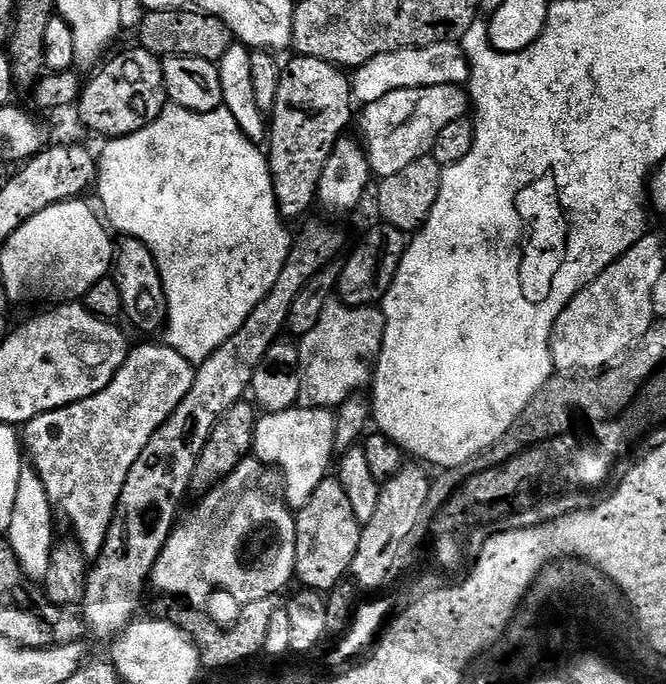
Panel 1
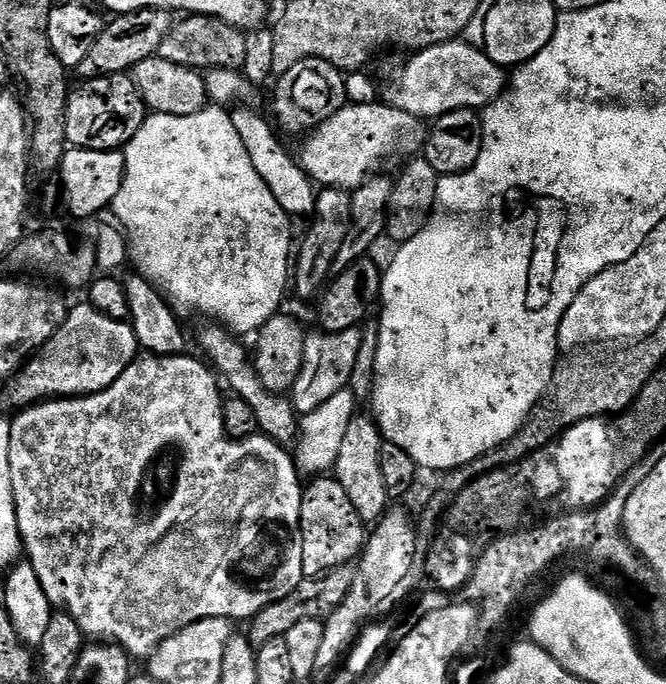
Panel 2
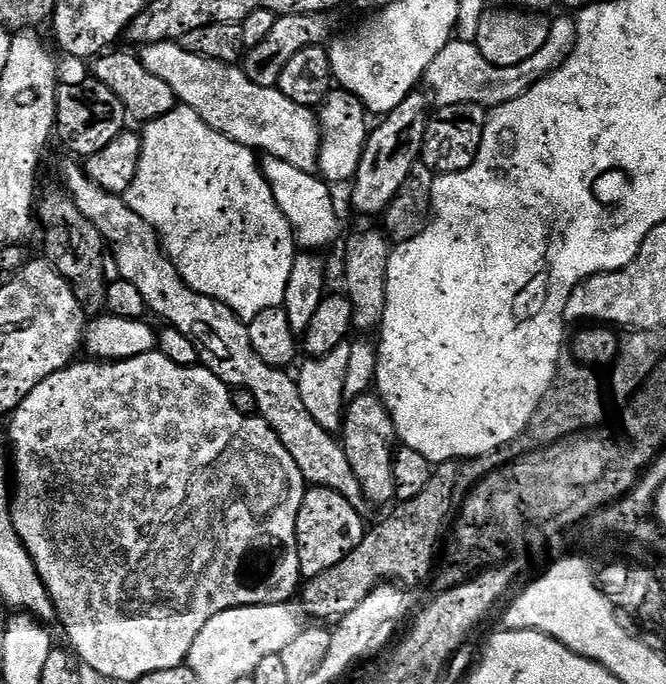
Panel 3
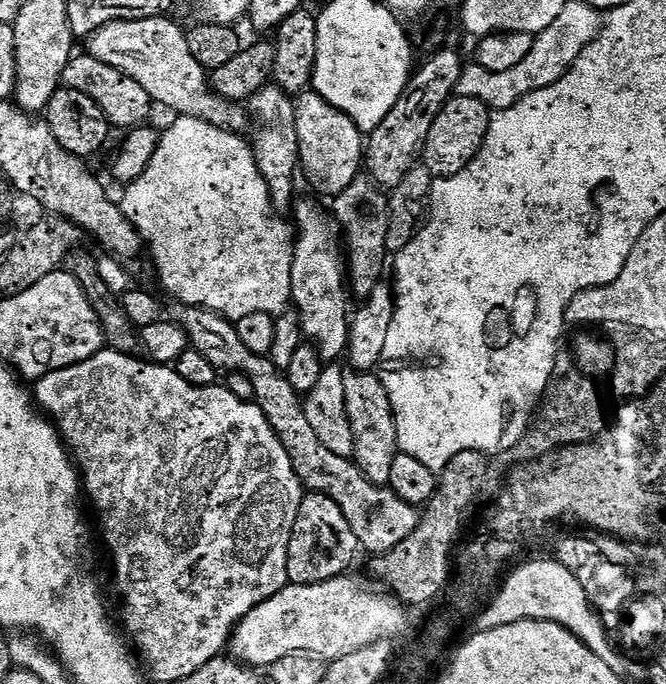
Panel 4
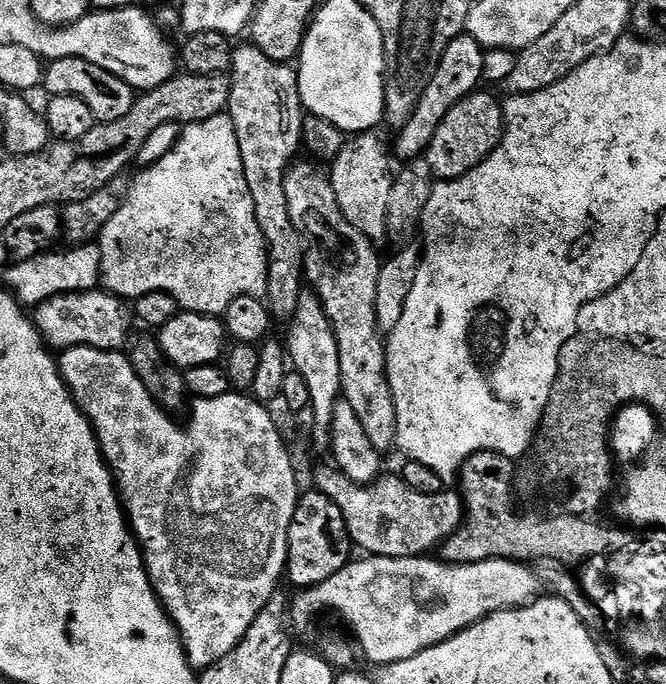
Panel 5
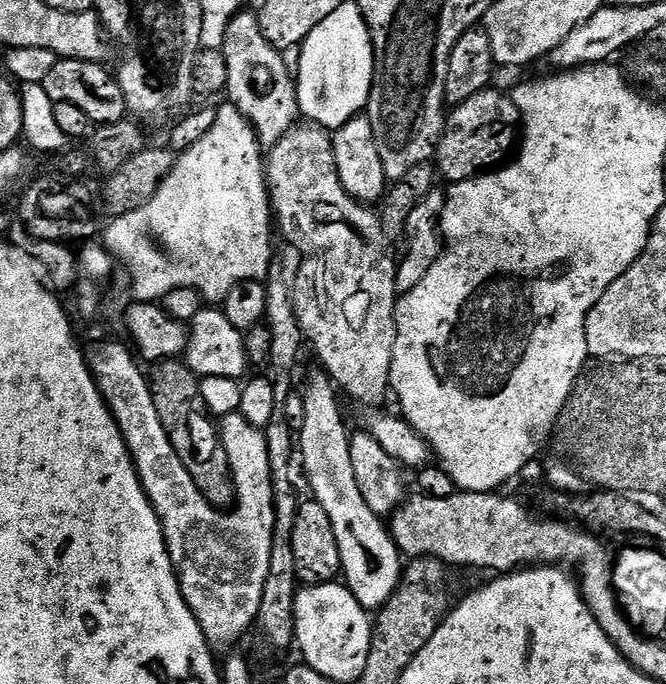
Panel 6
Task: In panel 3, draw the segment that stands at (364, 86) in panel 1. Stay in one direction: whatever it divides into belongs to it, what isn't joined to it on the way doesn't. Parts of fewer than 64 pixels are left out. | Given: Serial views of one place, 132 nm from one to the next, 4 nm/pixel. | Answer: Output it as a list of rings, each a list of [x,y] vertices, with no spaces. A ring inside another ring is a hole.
[[[571,15],[568,16],[562,17],[561,20],[553,19],[550,38],[546,38],[546,46],[542,46],[538,54],[530,54],[530,58],[526,58],[526,62],[520,62],[518,66],[494,66],[486,62],[486,58],[482,58],[475,43],[453,38],[428,67],[426,85],[428,84],[427,91],[431,99],[442,108],[459,104],[476,104],[482,109],[491,110],[518,98],[543,76],[550,75],[574,50],[576,21]]]

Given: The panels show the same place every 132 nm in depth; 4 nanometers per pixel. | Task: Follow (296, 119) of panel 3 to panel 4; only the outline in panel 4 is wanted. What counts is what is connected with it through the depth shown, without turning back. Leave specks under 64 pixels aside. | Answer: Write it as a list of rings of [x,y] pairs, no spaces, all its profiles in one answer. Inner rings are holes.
[[[155,16],[145,20],[110,22],[90,37],[86,44],[87,51],[94,58],[98,58],[98,62],[106,62],[106,66],[114,66],[130,78],[134,78],[134,82],[138,82],[138,86],[142,86],[142,90],[146,90],[146,94],[150,94],[153,102],[159,107],[161,104],[162,107],[169,108],[172,114],[193,116],[199,120],[210,122],[227,132],[243,133],[245,131],[243,128],[250,124],[249,113],[245,109],[244,113],[240,109],[243,107],[237,101],[227,100],[218,95],[217,92],[212,91],[209,73],[194,59],[194,54],[190,54],[185,29],[183,27],[180,29],[174,21],[168,19],[172,18]]]

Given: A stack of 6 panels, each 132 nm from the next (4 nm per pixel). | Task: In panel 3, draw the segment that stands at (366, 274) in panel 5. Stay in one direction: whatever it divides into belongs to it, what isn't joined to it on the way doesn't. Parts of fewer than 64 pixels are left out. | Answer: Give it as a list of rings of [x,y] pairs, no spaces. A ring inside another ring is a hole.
[[[379,395],[353,396],[347,401],[342,425],[342,443],[346,450],[346,458],[350,458],[350,466],[354,469],[354,478],[358,478],[364,491],[365,501],[369,505],[391,505],[396,500],[392,454],[398,441],[394,422],[386,406],[380,401]]]

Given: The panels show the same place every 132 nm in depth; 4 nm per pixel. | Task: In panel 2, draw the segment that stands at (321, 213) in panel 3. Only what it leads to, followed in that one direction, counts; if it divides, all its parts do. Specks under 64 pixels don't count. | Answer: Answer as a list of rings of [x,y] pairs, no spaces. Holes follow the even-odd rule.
[[[248,106],[237,107],[232,112],[232,121],[234,130],[238,130],[238,138],[242,138],[242,146],[246,146],[246,154],[250,154],[250,162],[254,162],[254,170],[258,170],[262,182],[266,182],[266,186],[270,186],[270,194],[274,194],[274,198],[278,198],[278,206],[282,206],[282,210],[286,210],[289,217],[311,217],[312,211],[316,208],[317,194],[313,181],[309,180],[304,169],[300,167],[297,157],[293,153],[291,156],[284,149],[283,142],[276,137],[277,129],[274,127],[273,121],[259,116],[252,108],[244,107]]]

